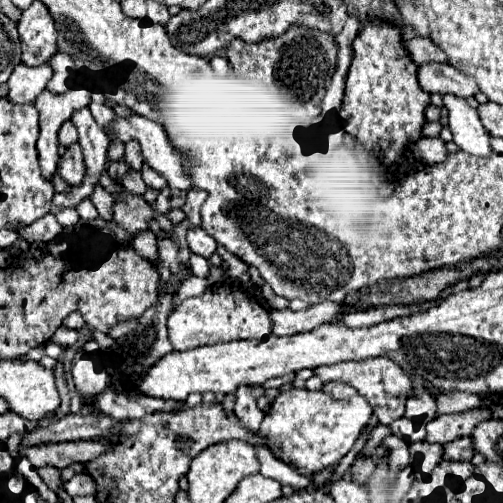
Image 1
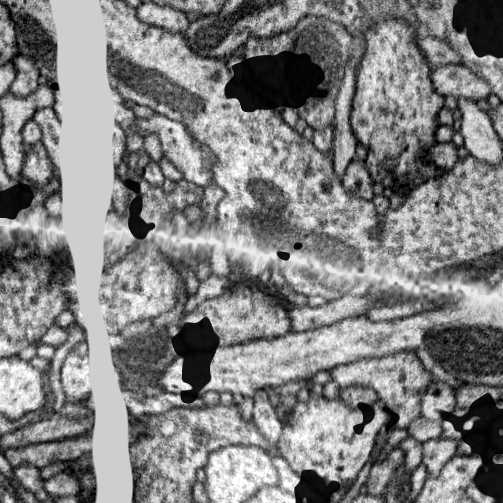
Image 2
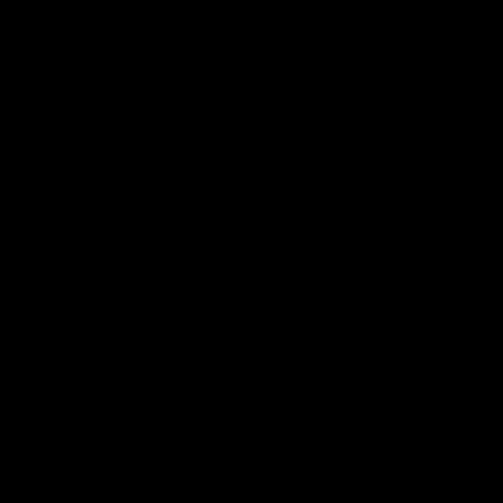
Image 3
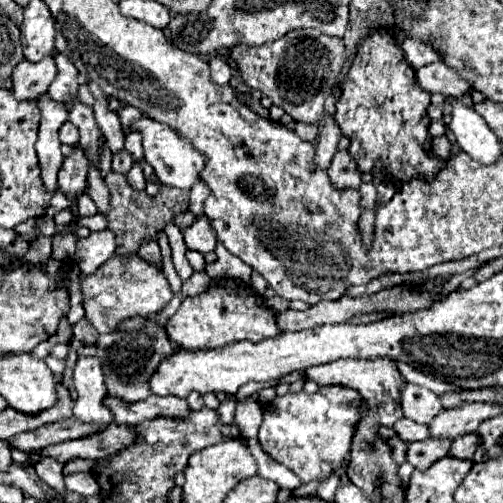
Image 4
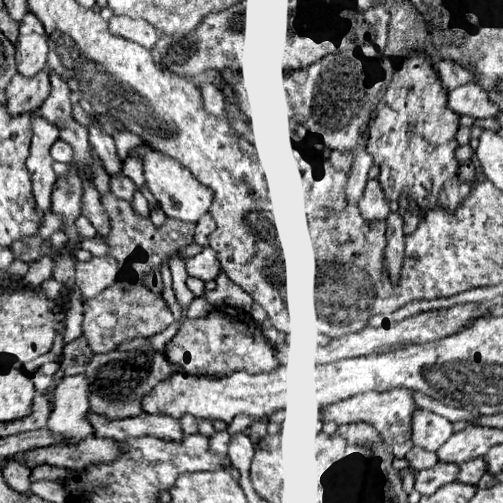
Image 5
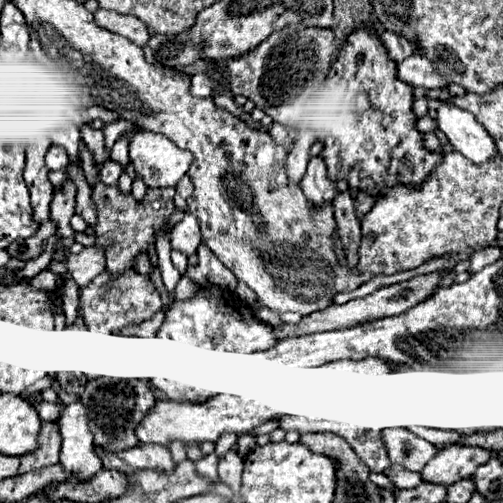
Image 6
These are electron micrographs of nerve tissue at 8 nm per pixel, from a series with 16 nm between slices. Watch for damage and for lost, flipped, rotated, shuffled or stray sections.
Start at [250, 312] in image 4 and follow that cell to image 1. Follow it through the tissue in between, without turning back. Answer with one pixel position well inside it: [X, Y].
[224, 313]

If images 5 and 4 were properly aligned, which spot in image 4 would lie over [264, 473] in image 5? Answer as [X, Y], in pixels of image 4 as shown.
[273, 436]

